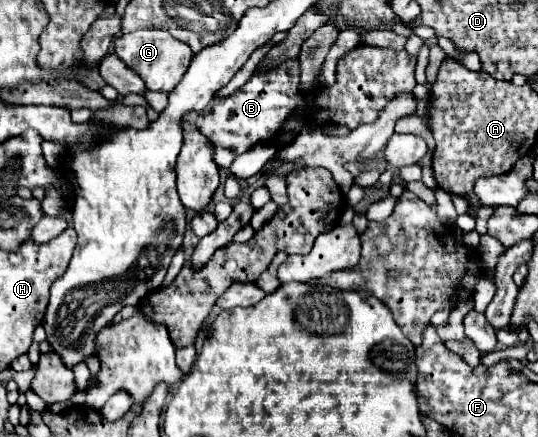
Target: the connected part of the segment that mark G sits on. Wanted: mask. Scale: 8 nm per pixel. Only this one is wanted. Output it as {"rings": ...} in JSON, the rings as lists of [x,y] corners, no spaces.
{"rings":[[[145,28],[131,34],[119,34],[115,38],[115,54],[143,78],[149,90],[161,90],[167,94],[179,84],[193,56],[191,48],[185,42],[173,38],[165,28]]]}

